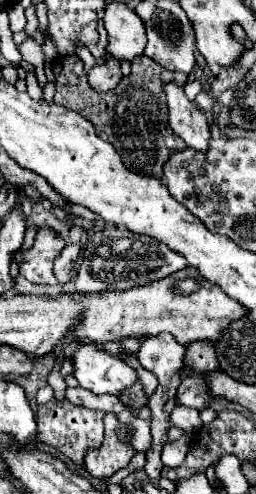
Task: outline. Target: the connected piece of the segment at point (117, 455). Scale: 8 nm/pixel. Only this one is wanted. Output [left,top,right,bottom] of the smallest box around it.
[85,414,135,478]

